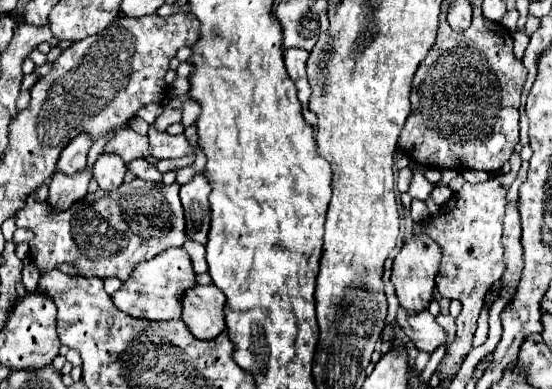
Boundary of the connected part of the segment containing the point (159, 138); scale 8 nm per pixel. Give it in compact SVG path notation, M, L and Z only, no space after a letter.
M154 126L148 130L148 140L150 140L150 156L152 158L182 158L192 152L192 146L188 144L184 134L170 136L168 132L158 132Z

